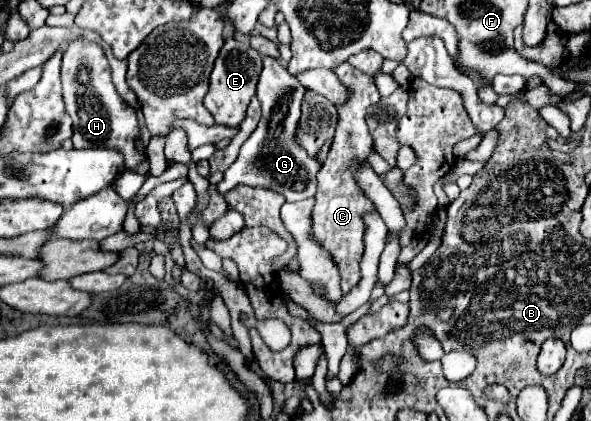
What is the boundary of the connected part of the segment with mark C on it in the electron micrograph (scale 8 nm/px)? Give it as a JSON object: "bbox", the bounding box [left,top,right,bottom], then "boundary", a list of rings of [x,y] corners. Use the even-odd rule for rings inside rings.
{"bbox":[312,62,380,292],"boundary":[[[342,62],[334,68],[334,74],[344,82],[348,90],[348,100],[342,104],[334,104],[338,112],[338,126],[334,134],[332,148],[328,152],[328,158],[324,160],[320,172],[318,172],[318,192],[316,192],[316,206],[312,212],[314,222],[314,238],[328,248],[332,254],[332,260],[338,264],[342,274],[342,292],[350,292],[360,282],[360,258],[364,254],[364,216],[368,212],[374,212],[374,204],[366,198],[366,194],[356,184],[356,166],[360,162],[366,162],[368,156],[374,150],[372,136],[366,126],[366,108],[378,103],[380,92],[374,84],[372,76],[362,74],[360,70],[352,68],[348,62]],[[370,106],[370,107],[368,107]]]}

